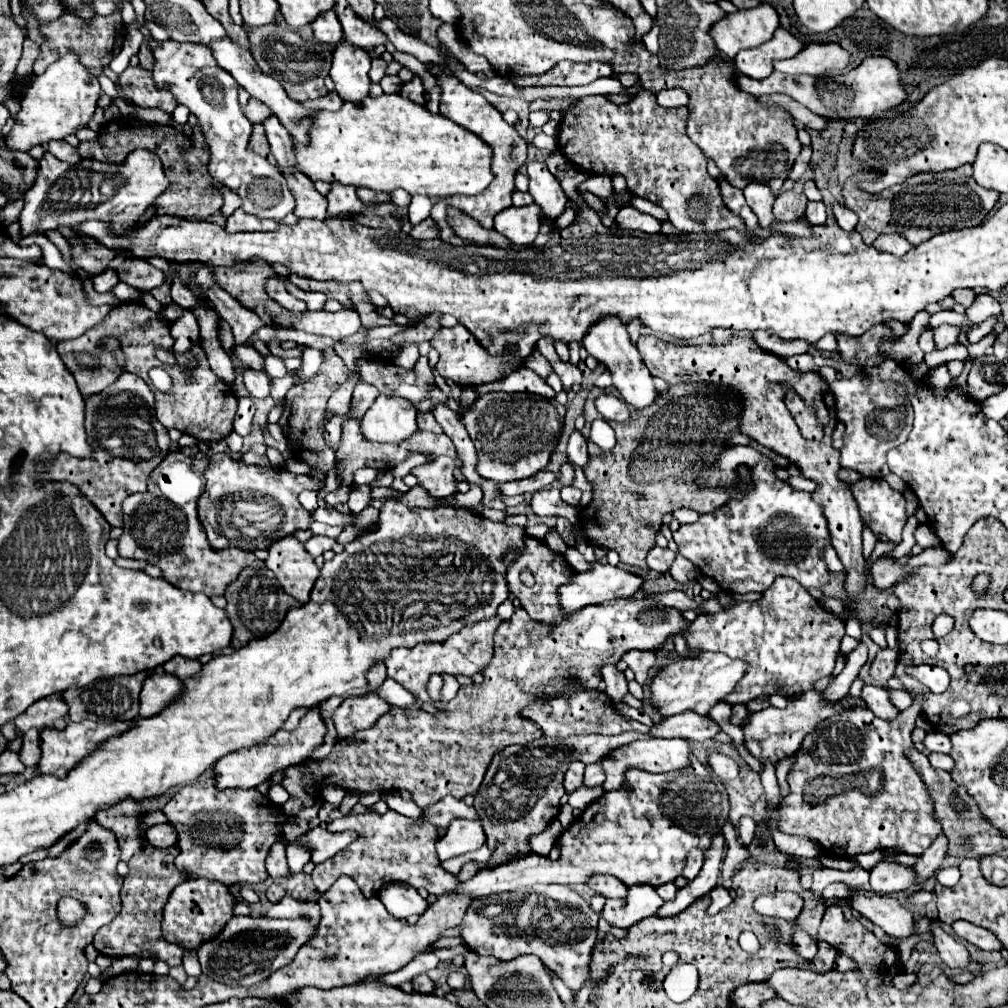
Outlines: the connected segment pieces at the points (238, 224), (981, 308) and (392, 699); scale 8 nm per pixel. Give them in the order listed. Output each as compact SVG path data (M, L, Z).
M238 208L228 220L226 220L226 230L228 232L266 232L266 230L276 230L280 222L274 220L264 220L252 214L246 214L242 208Z
M978 294L974 304L970 308L966 308L966 316L976 324L986 320L988 316L994 316L994 314L1000 314L1000 304L990 294Z
M390 678L384 680L384 684L380 686L378 694L390 704L390 706L416 706L418 708L418 700L406 692L402 686L398 686L396 682L392 682Z

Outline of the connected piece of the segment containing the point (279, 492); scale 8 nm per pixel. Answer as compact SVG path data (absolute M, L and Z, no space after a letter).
M212 454L210 466L204 472L204 478L206 478L206 488L204 488L204 494L200 496L200 502L198 502L198 516L206 528L210 546L216 550L238 544L236 540L240 540L240 538L236 538L236 534L230 534L238 528L236 516L232 516L236 512L230 510L230 508L236 510L234 502L264 502L264 506L272 506L272 504L280 506L284 520L282 520L280 528L276 528L276 538L288 536L296 530L304 530L308 526L308 522L312 522L306 516L306 510L302 508L302 504L298 502L298 494L302 490L316 490L318 488L318 484L314 484L314 480L310 480L308 476L298 476L298 474L286 472L282 468L280 470L264 470L260 466L248 466L244 462L232 460L230 454Z

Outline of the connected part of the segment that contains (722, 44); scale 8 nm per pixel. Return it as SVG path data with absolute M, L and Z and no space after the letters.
M762 2L756 8L726 14L722 20L710 26L708 34L712 36L722 56L734 60L734 56L740 50L760 46L762 42L770 40L776 28L778 28L776 10L770 4Z

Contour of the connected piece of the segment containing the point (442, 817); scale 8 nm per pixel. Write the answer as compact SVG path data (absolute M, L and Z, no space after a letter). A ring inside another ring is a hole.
M444 798L438 804L424 808L424 818L428 818L432 824L438 824L440 828L446 828L456 818L468 818L480 822L478 812L458 798Z

